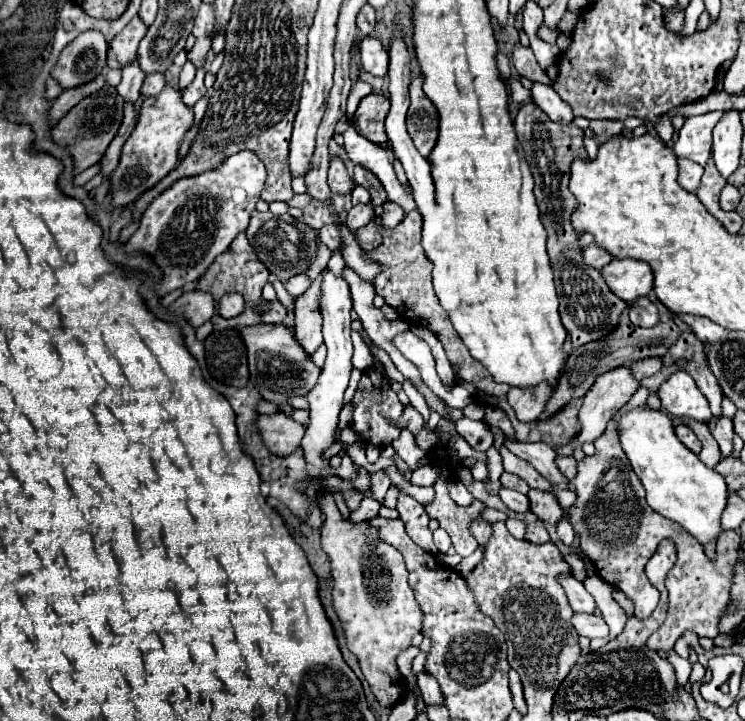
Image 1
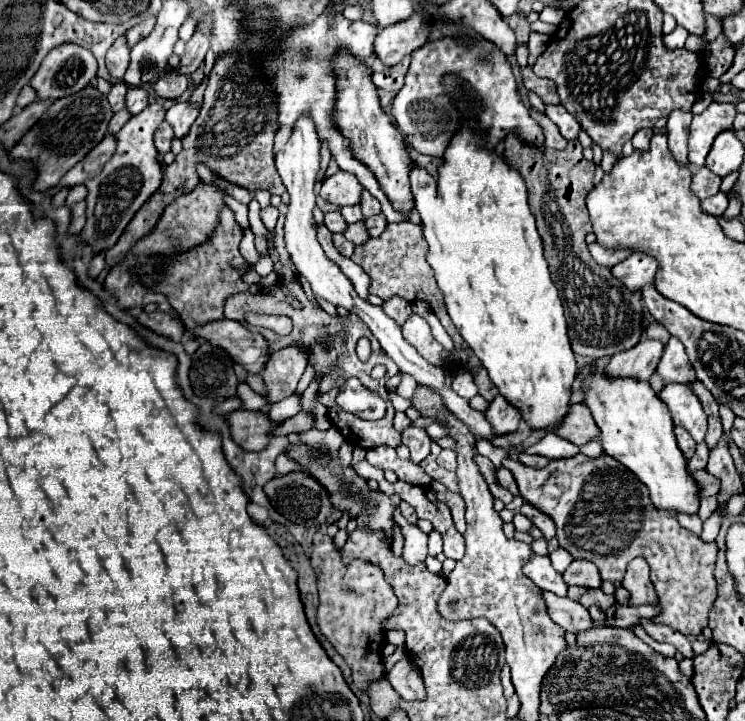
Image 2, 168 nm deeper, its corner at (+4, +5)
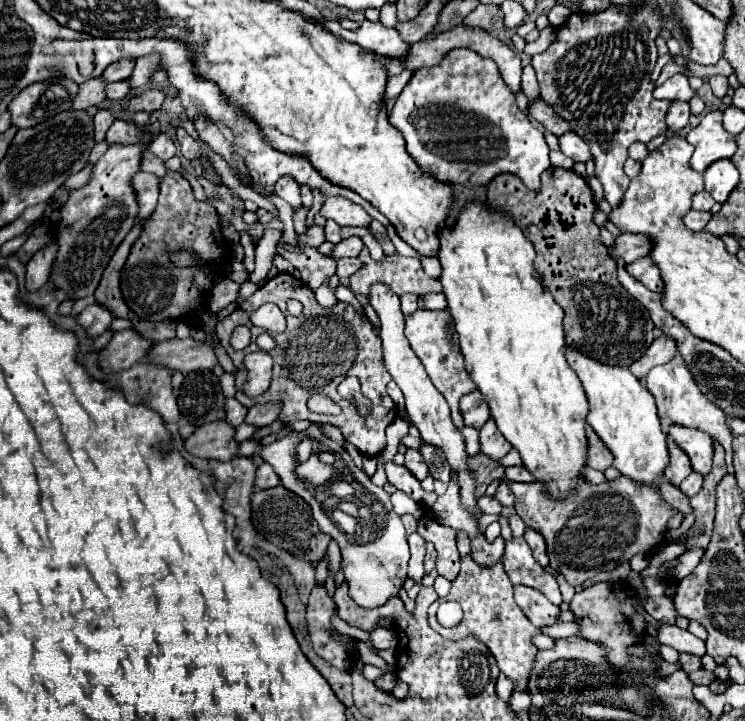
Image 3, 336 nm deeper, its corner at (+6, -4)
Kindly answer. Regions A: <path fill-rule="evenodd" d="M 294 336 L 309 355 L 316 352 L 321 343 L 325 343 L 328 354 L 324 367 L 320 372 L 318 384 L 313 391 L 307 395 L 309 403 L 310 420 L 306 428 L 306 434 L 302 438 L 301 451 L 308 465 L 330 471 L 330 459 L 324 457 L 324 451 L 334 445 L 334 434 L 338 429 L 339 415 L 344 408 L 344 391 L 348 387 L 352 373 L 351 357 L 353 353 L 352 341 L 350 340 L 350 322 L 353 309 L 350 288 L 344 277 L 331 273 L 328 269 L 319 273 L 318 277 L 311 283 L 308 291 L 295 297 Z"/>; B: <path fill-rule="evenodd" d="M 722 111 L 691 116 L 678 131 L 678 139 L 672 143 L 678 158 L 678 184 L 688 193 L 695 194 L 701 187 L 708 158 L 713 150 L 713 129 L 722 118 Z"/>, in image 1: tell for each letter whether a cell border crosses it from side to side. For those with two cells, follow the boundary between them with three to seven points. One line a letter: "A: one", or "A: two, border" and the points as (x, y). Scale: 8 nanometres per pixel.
A: two, border (324, 272), (322, 274), (320, 299), (323, 341)
B: two, border (678, 158), (688, 158), (704, 167)

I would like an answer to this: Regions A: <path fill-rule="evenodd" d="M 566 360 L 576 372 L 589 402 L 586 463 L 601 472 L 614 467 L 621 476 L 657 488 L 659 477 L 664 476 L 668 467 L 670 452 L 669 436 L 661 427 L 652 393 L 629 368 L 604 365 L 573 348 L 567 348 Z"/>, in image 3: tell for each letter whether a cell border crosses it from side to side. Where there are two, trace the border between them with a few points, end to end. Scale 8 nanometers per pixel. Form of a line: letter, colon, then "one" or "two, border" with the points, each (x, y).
A: two, border (587, 426), (594, 431), (611, 453), (611, 466)

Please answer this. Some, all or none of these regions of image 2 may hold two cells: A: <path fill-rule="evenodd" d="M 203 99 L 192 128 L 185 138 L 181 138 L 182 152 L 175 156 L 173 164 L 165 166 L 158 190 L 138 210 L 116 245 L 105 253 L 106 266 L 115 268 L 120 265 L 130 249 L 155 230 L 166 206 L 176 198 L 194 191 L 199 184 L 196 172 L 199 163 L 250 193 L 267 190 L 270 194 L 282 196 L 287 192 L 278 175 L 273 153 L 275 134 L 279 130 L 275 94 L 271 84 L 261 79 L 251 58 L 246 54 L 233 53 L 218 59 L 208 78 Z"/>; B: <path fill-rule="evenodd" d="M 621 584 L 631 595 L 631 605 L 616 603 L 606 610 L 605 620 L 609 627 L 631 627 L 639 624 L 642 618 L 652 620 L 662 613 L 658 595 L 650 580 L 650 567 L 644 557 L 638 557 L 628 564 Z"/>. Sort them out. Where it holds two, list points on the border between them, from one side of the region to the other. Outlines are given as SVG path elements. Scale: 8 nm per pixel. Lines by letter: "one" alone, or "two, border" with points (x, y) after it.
A: one
B: two, border (658, 603), (644, 603), (630, 605)

